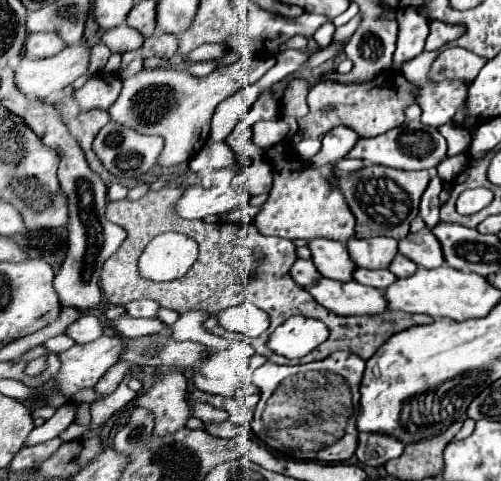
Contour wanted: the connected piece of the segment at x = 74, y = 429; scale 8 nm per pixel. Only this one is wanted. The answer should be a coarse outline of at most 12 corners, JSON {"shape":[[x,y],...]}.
{"shape":[[73,422],[59,437],[63,442],[80,439],[90,425]]}

